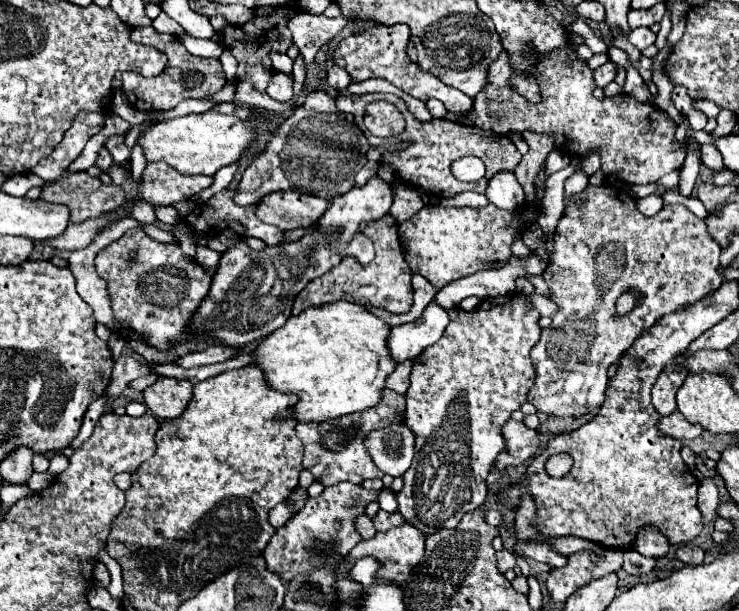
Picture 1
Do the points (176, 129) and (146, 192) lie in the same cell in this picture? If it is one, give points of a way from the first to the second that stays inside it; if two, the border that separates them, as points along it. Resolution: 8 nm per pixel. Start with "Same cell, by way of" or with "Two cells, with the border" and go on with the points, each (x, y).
Two cells, with the border (148, 163), (163, 161), (164, 163), (170, 164), (173, 168), (175, 168), (176, 171), (179, 171), (184, 175), (205, 175), (213, 177)

